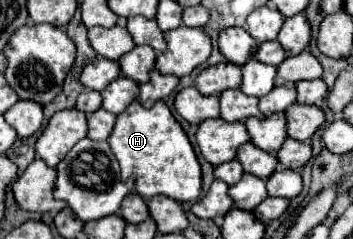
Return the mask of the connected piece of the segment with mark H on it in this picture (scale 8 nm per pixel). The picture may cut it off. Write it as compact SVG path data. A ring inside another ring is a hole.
M137 100L131 102L125 112L117 116L109 146L121 166L121 180L133 178L135 190L143 200L149 200L155 194L165 194L177 202L199 198L201 166L187 134L163 100L155 102L151 108L143 108Z

